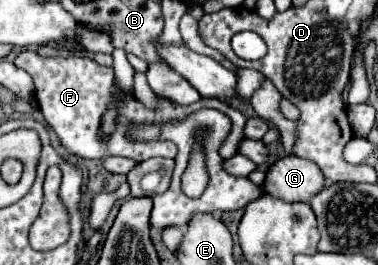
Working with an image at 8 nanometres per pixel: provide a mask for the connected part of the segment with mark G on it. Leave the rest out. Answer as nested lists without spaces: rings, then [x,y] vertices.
[[[298,156],[280,158],[266,174],[266,192],[274,198],[288,202],[308,202],[318,190],[324,188],[322,170]]]

